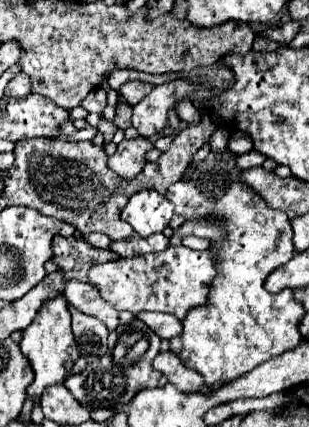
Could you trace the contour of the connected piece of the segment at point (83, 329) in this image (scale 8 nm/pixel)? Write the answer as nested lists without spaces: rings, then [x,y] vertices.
[[[70,305],[68,309],[72,313],[72,333],[76,337],[76,345],[82,359],[86,359],[88,363],[98,361],[108,351],[106,339],[110,331],[100,319],[94,319],[92,315],[84,315],[76,307],[70,307]]]

